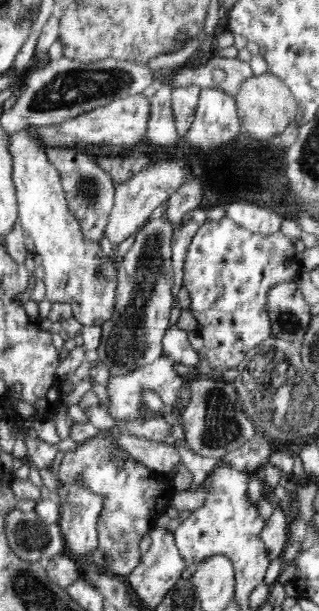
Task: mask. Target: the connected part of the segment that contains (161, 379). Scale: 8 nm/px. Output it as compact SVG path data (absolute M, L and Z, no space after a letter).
M164 351L161 356L145 365L143 368L135 369L131 373L122 374L121 376L111 375L106 382L107 396L109 396L109 403L106 408L115 420L135 420L141 416L141 404L143 404L143 392L145 390L153 390L159 396L171 402L177 399L179 392L181 392L181 384L185 378L173 369L173 363L177 363L169 354Z

